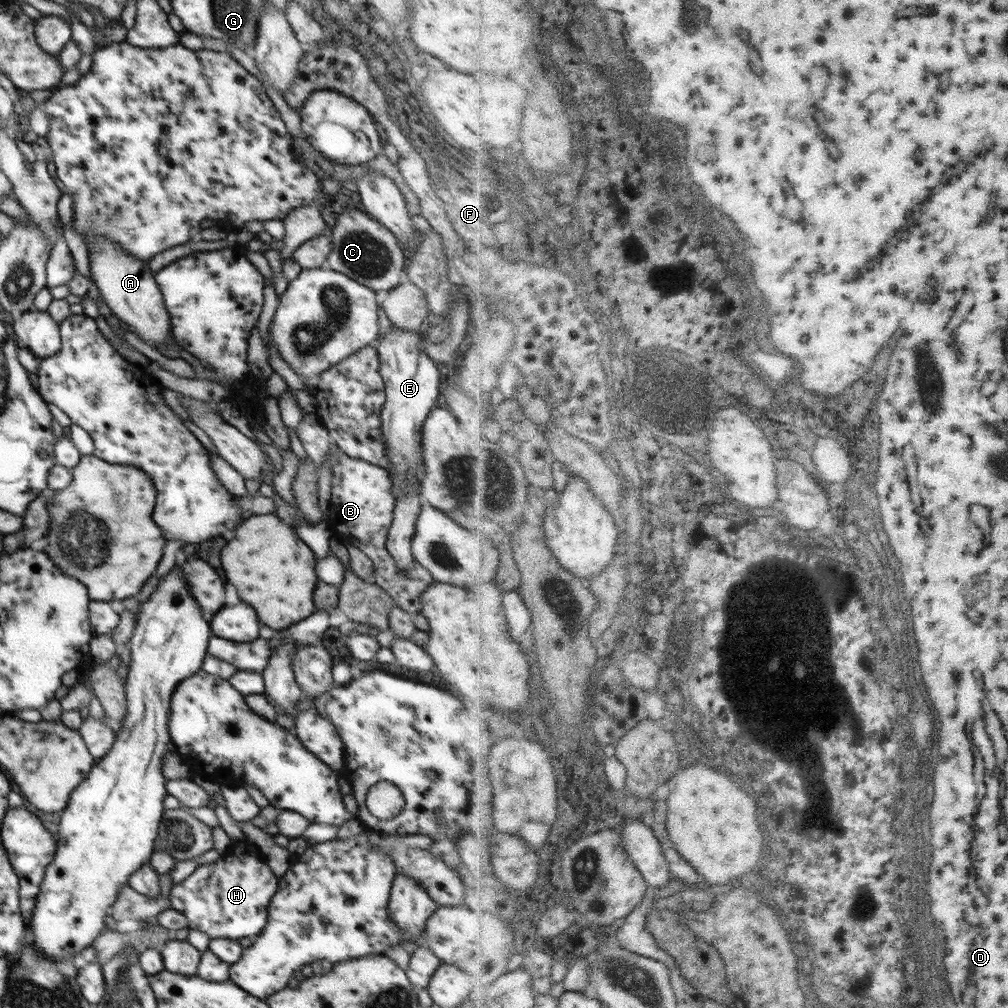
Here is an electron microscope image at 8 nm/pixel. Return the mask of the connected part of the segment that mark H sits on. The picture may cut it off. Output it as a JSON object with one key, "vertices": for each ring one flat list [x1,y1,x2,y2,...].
{"vertices":[[228,856,226,860,218,859,214,863,198,867,186,880,171,888,169,899,171,907,182,913,189,922,188,928,206,932,210,939,230,938,239,941,242,938,254,939,259,936,268,922,267,906,270,899,278,890,280,878,274,873,264,860,260,862,253,856]]}

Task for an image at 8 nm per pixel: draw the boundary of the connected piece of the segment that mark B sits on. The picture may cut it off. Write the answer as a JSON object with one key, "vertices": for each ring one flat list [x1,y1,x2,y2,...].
{"vertices":[[330,448,323,467,332,468,328,526,347,535,345,543,359,548,370,558,374,568,373,581,394,599,396,607,413,615,418,614,421,611,422,593,435,580,430,571,416,559,413,560,410,570,399,569,397,562,387,549,387,534,395,509,395,496,391,493,389,473,360,459,352,459,343,452,337,456,337,450]]}

